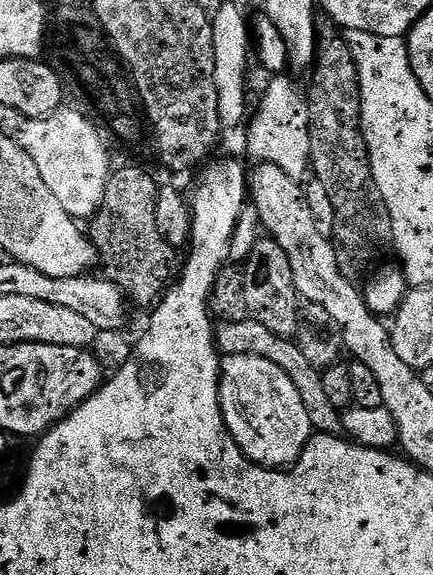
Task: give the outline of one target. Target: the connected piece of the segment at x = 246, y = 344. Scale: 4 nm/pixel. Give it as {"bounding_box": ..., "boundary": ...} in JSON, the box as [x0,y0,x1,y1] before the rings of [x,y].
{"bounding_box":[215,318,341,435],"boundary":[[[247,318],[245,321],[233,321],[232,323],[219,323],[215,333],[215,346],[220,354],[224,355],[252,355],[253,357],[265,357],[265,361],[273,361],[297,385],[297,393],[301,393],[301,401],[305,405],[305,413],[309,413],[309,421],[316,432],[324,435],[339,435],[341,431],[340,408],[325,397],[325,389],[321,389],[323,380],[320,368],[309,365],[305,353],[296,345],[294,338],[286,335],[272,333],[265,329],[261,321]]]}

